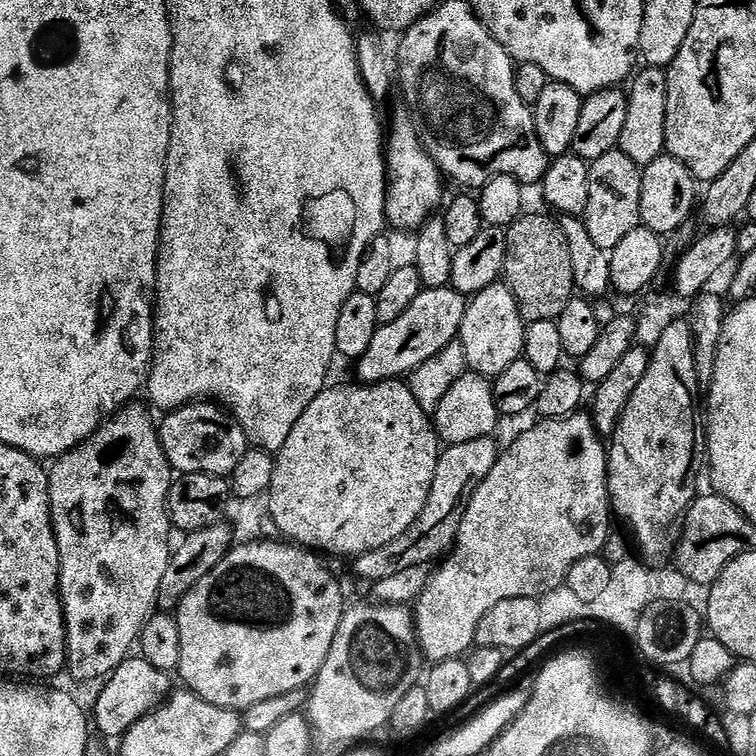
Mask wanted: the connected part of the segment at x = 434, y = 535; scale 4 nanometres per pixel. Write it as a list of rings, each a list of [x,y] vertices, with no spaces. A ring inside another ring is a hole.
[[[483,436],[474,442],[449,444],[441,451],[422,514],[405,532],[394,538],[394,542],[355,557],[356,572],[362,579],[375,582],[399,574],[410,566],[431,565],[432,560],[439,561],[455,545],[470,498],[474,498],[478,486],[482,486],[486,474],[494,470],[494,462],[501,454],[494,441],[492,436]]]

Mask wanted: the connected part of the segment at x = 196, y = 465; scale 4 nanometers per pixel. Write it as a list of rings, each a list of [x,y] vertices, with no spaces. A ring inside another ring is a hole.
[[[193,402],[169,412],[158,424],[162,450],[177,473],[231,477],[250,450],[246,434],[223,407],[212,402]]]

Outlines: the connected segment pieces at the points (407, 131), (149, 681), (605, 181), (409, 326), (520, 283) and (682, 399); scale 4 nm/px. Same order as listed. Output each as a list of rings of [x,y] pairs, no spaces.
[[[407,107],[404,108],[393,114],[392,133],[389,136],[387,133],[386,136],[388,197],[384,203],[384,214],[391,227],[393,224],[404,232],[415,233],[441,211],[446,200],[446,195],[444,196],[446,180],[435,158],[424,148],[413,113]]]
[[[142,658],[124,660],[114,669],[112,675],[103,681],[104,689],[96,700],[96,716],[94,712],[95,731],[97,728],[101,732],[97,733],[104,738],[124,737],[141,718],[149,716],[168,700],[173,691],[172,679],[169,673],[150,666],[150,662]]]
[[[619,150],[615,152],[607,152],[602,154],[602,158],[591,161],[588,166],[590,174],[590,198],[586,202],[586,210],[582,217],[586,230],[590,230],[590,238],[596,245],[598,250],[611,253],[618,246],[618,242],[622,242],[622,238],[626,238],[626,234],[630,234],[630,230],[641,227],[640,222],[640,203],[642,202],[642,178],[640,177],[642,168],[630,158],[626,158],[626,154]]]
[[[427,288],[421,291],[410,308],[397,321],[381,324],[370,342],[370,350],[355,361],[354,368],[360,384],[380,384],[384,380],[407,377],[422,362],[434,358],[460,335],[462,318],[466,318],[469,297],[455,288]]]
[[[524,214],[506,231],[508,241],[502,280],[514,294],[522,318],[528,324],[557,320],[577,291],[570,246],[566,246],[566,234],[562,234],[559,219]]]
[[[687,319],[674,321],[662,333],[662,338],[650,348],[652,361],[638,382],[638,390],[630,394],[626,410],[616,423],[616,431],[610,437],[608,448],[608,498],[615,519],[628,524],[630,531],[636,535],[640,548],[644,551],[643,559],[664,560],[673,555],[674,544],[668,541],[667,532],[683,521],[687,511],[692,507],[698,495],[696,483],[700,480],[700,471],[706,468],[702,455],[702,389],[698,374],[694,374],[694,342],[692,325]]]

